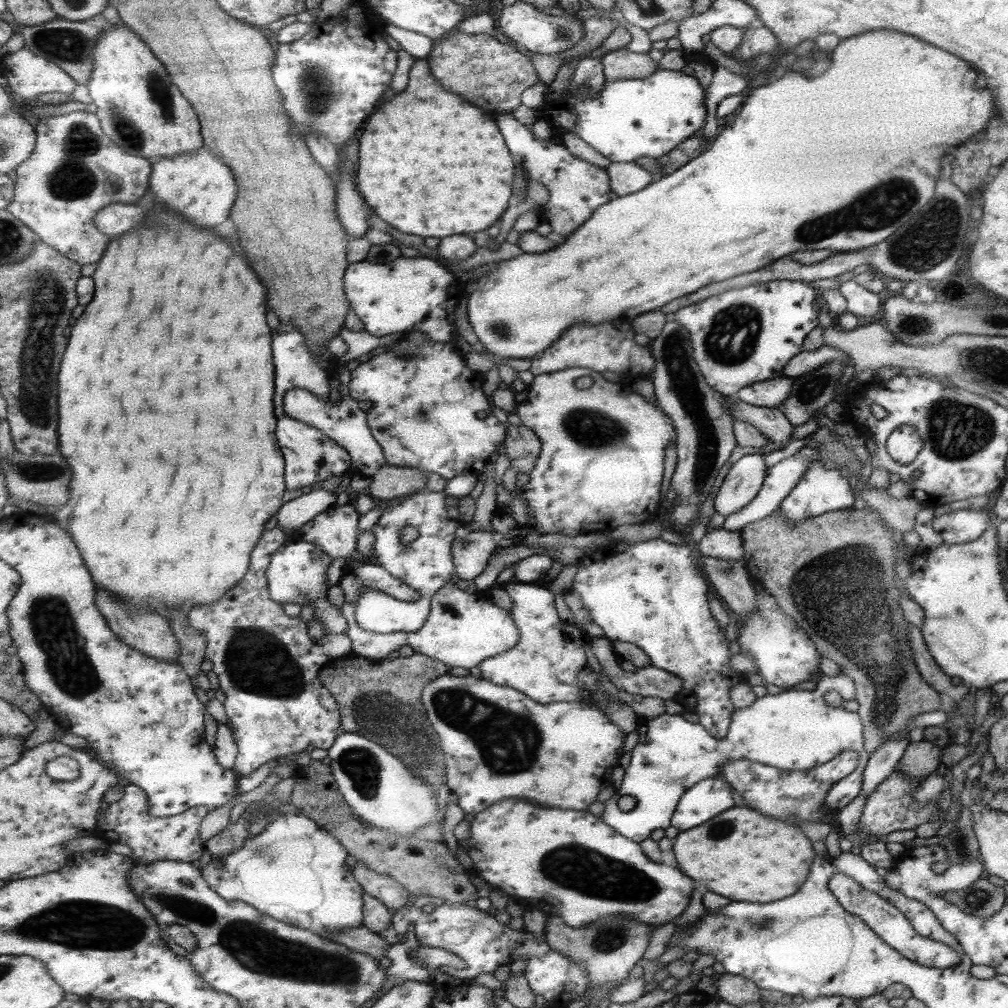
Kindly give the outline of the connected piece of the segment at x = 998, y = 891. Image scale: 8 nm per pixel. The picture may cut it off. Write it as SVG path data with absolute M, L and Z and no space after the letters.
M986 876L972 882L968 888L943 894L948 902L974 917L986 918L1007 907L1004 888L994 886Z

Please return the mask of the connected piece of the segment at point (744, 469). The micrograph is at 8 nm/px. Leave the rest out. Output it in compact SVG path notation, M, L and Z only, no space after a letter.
M758 453L737 460L714 498L715 512L730 516L748 506L756 498L767 468L764 457Z

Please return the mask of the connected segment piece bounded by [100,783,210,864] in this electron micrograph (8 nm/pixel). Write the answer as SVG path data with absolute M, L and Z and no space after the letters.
M136 783L124 787L124 797L114 804L109 804L102 818L104 832L110 844L128 845L133 850L132 858L137 864L150 864L158 860L182 860L199 863L204 854L205 843L200 836L200 826L210 814L206 806L195 807L179 816L156 817L150 813L149 794Z

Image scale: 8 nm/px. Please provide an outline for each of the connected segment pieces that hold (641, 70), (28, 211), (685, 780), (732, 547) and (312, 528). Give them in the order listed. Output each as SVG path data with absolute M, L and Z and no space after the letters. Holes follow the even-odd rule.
M628 48L608 52L602 61L604 61L608 81L626 77L651 77L660 70L661 65L649 53L634 52Z
M80 111L44 118L38 123L37 131L39 140L34 154L15 173L16 197L8 210L30 225L46 244L54 246L72 260L84 266L99 263L110 246L110 236L96 225L98 212L116 203L138 204L150 190L154 162L137 153L126 152L114 142L103 128L97 113Z
M820 674L815 677L816 690L798 690L798 692L784 692L774 696L762 696L750 705L750 708L735 709L730 721L729 732L724 738L718 739L711 734L702 724L690 722L681 714L672 715L664 713L655 719L642 721L639 726L639 742L632 751L632 760L629 767L625 769L623 784L615 795L604 803L604 812L601 818L616 831L621 832L626 838L633 842L642 843L649 840L656 830L664 830L672 826L674 812L682 802L682 797L690 787L701 780L720 776L722 763L728 760L753 760L760 764L779 768L781 771L810 770L837 757L844 750L852 749L858 753L858 764L856 768L840 781L830 785L828 795L824 797L821 808L825 810L840 810L846 804L852 802L862 788L862 774L867 760L868 751L864 749L863 726L861 718L857 713L851 713L846 708L829 706L825 700L826 692L836 690L844 700L854 700L856 690L854 682L846 674L828 676ZM622 796L633 796L637 799L636 808L629 812L622 812L620 798Z
M722 527L709 529L697 547L703 557L722 560L743 560L745 554L739 531L729 531Z
M354 501L334 506L306 523L297 536L322 545L334 558L348 557L359 550L362 514Z

